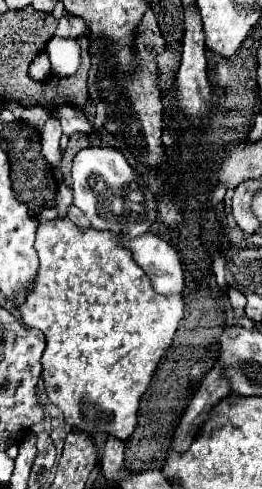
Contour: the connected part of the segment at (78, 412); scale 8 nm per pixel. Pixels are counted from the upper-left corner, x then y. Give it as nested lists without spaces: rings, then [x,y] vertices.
[[[59,218],[59,220],[43,220],[39,222],[37,226],[37,238],[35,238],[35,250],[39,252],[39,270],[37,270],[37,278],[33,282],[33,290],[27,294],[25,302],[17,308],[23,322],[31,328],[37,328],[45,334],[47,338],[47,348],[45,348],[45,354],[43,354],[43,382],[45,382],[45,390],[47,390],[47,396],[49,400],[65,414],[65,422],[83,430],[83,432],[107,432],[107,434],[113,434],[117,438],[129,438],[131,432],[135,430],[135,422],[137,422],[137,410],[139,410],[139,402],[141,402],[141,396],[145,394],[149,382],[151,382],[151,376],[157,369],[159,360],[165,354],[164,350],[167,350],[179,328],[179,322],[183,318],[183,310],[185,310],[185,304],[183,304],[183,298],[179,294],[171,294],[169,296],[163,296],[163,294],[157,294],[151,286],[151,280],[149,276],[145,276],[145,272],[141,270],[141,266],[133,260],[133,254],[127,246],[121,246],[121,242],[111,234],[111,232],[99,232],[95,228],[87,228],[87,230],[81,230],[77,228],[69,218]]]

